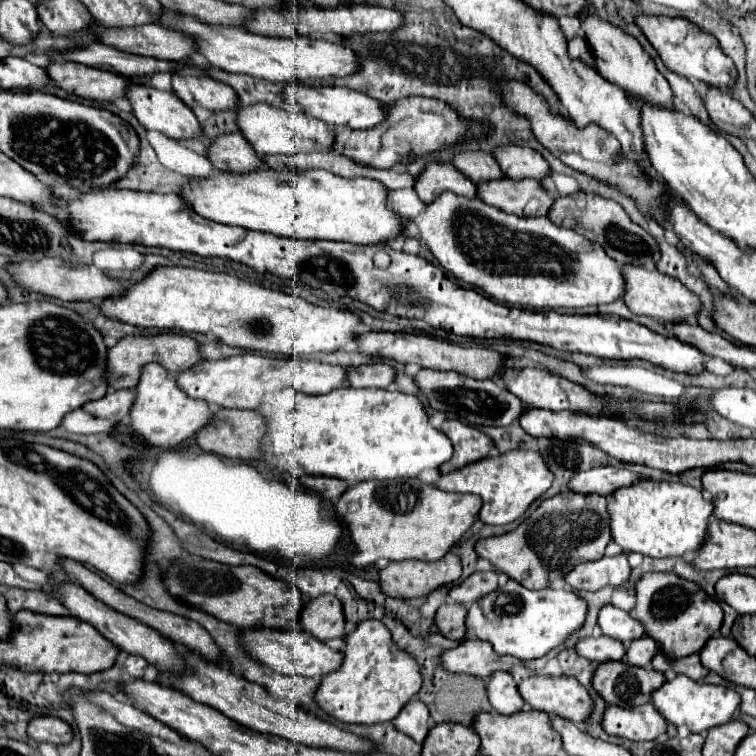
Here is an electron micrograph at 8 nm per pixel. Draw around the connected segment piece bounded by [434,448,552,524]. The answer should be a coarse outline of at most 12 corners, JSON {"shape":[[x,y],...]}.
{"shape":[[532,450],[486,456],[434,486],[482,498],[484,524],[508,524],[552,484]]}

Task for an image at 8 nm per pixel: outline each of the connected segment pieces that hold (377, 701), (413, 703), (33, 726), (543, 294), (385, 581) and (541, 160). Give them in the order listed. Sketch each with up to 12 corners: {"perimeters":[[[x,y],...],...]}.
{"perimeters":[[[380,620],[346,634],[314,702],[340,722],[392,720],[418,664]],[[418,698],[392,720],[418,744],[430,730],[426,704]],[[54,716],[30,720],[36,742],[70,744],[72,728]],[[444,192],[414,218],[458,282],[524,308],[624,296],[548,218]],[[456,554],[402,560],[380,570],[390,596],[418,598],[460,578]],[[526,146],[494,150],[502,172],[512,180],[542,182],[546,158]]]}

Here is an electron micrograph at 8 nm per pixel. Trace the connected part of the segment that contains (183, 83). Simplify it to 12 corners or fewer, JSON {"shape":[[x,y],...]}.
{"shape":[[174,74],[172,90],[190,108],[234,110],[236,92],[208,76]]}

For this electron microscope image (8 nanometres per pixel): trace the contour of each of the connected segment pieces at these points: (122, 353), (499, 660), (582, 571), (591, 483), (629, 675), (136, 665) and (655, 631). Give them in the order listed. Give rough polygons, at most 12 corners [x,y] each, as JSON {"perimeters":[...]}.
{"perimeters":[[[176,332],[126,336],[108,348],[106,382],[134,388],[158,362],[176,374],[200,362]],[[466,638],[442,652],[446,672],[488,678],[518,660]],[[626,554],[574,566],[564,582],[596,592],[628,580]],[[616,466],[578,472],[568,488],[608,496],[640,480],[640,474]],[[596,666],[594,690],[614,706],[640,706],[664,684],[654,668]],[[142,656],[126,658],[126,672],[132,678],[142,678],[148,662]],[[674,572],[636,582],[630,616],[664,656],[700,652],[724,614]]]}

